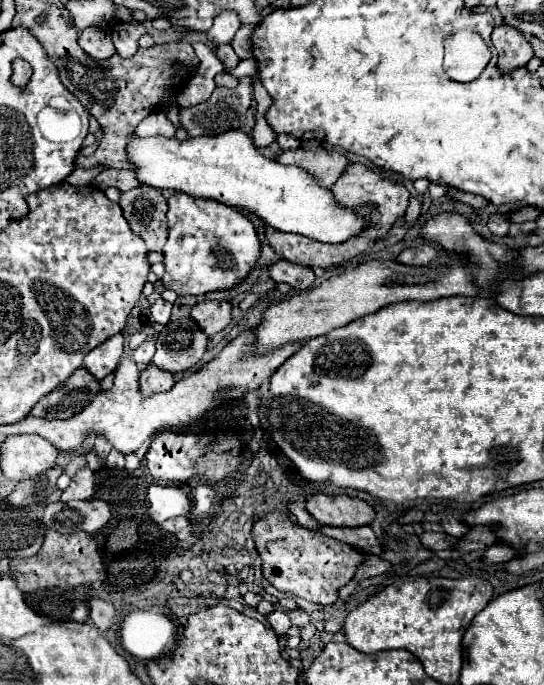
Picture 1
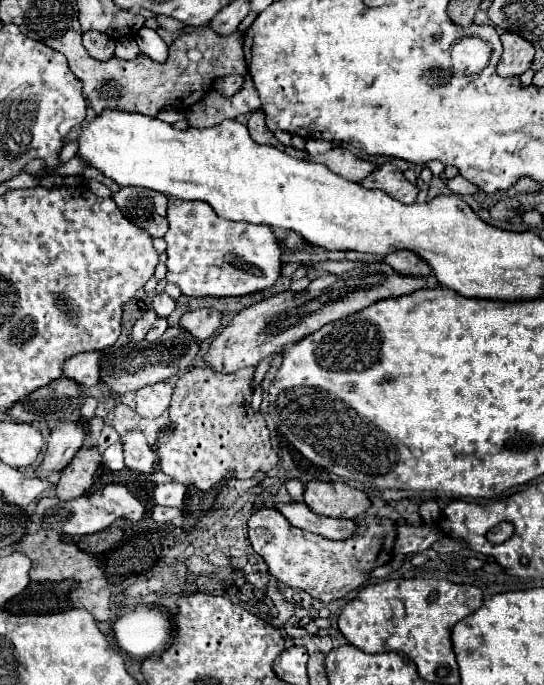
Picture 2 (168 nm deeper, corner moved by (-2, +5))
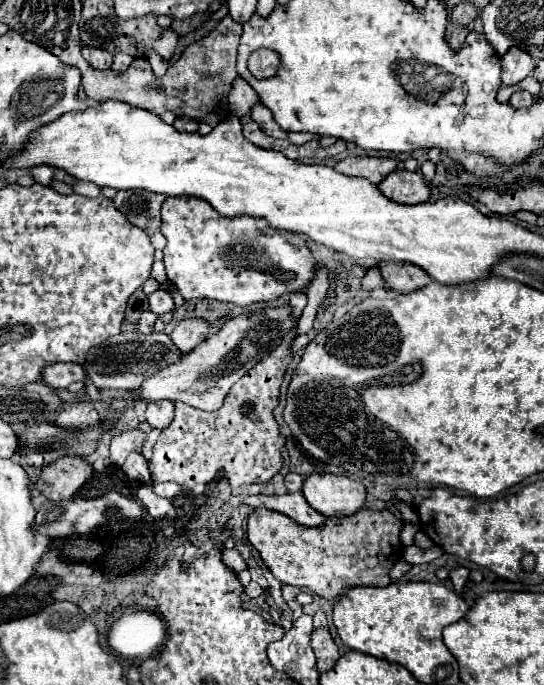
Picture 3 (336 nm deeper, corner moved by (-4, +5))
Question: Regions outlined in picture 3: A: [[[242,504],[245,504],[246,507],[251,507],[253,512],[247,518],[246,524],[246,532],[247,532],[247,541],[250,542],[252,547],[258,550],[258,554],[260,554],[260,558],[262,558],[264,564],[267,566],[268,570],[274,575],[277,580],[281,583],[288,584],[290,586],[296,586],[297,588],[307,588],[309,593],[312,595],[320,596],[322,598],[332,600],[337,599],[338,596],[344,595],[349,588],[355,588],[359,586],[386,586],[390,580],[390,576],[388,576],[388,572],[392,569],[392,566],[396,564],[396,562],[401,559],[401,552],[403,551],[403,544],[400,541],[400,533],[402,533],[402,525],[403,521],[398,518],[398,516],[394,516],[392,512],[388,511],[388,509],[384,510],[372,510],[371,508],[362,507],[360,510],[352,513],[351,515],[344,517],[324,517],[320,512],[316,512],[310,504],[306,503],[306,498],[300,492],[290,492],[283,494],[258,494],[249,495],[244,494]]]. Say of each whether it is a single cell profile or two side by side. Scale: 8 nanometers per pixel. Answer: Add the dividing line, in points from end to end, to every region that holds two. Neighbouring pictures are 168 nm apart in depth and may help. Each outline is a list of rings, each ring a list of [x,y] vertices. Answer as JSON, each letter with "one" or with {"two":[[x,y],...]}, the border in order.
{"A":{"two":[[253,509],[260,506],[274,509],[307,526],[319,525],[326,517]]}}

